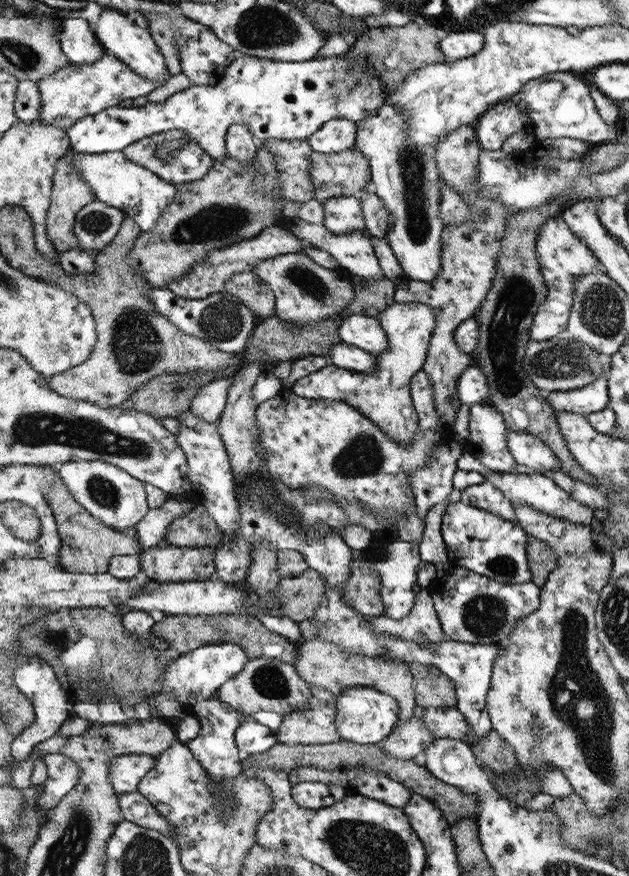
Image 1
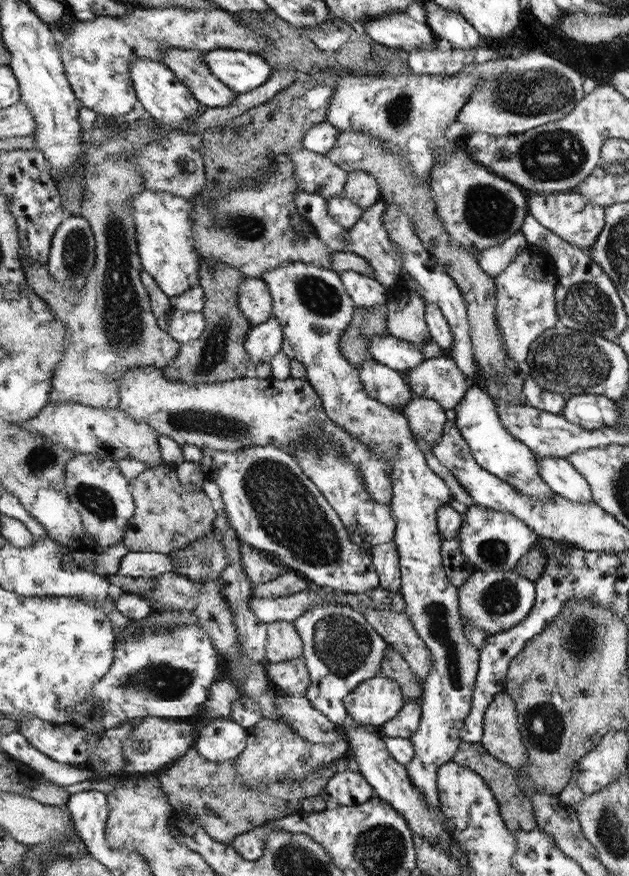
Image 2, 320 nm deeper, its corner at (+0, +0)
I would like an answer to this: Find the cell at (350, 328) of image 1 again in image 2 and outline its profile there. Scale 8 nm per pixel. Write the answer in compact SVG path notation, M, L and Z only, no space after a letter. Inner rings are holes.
M377 334L369 342L371 356L399 373L418 367L426 358L421 348L411 341L390 334Z

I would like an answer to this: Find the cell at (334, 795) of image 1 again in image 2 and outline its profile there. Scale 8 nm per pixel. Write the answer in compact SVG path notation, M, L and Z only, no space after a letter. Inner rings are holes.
M357 770L333 772L320 793L327 808L356 806L368 802L374 796L374 789Z

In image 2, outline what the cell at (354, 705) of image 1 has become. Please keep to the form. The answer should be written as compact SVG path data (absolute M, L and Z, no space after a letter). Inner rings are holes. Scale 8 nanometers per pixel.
M379 674L360 683L346 697L345 705L356 725L382 727L404 706L402 686L398 681Z

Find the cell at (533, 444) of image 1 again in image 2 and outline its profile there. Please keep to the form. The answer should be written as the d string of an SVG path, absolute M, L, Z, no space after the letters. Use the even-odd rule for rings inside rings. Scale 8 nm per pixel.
M540 457L539 473L553 494L572 502L590 502L594 499L591 485L571 461L564 458Z

